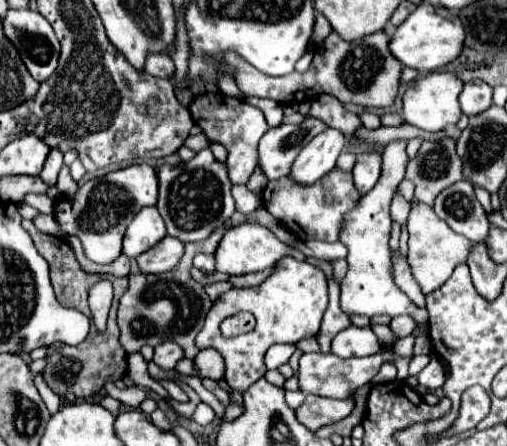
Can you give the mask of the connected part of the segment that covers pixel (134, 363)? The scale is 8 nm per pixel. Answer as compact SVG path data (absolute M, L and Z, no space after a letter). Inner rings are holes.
M139 351L128 356L126 374L137 386L148 388L164 399L169 398L169 394L163 386L160 383L155 383L150 377L147 370L147 362Z

